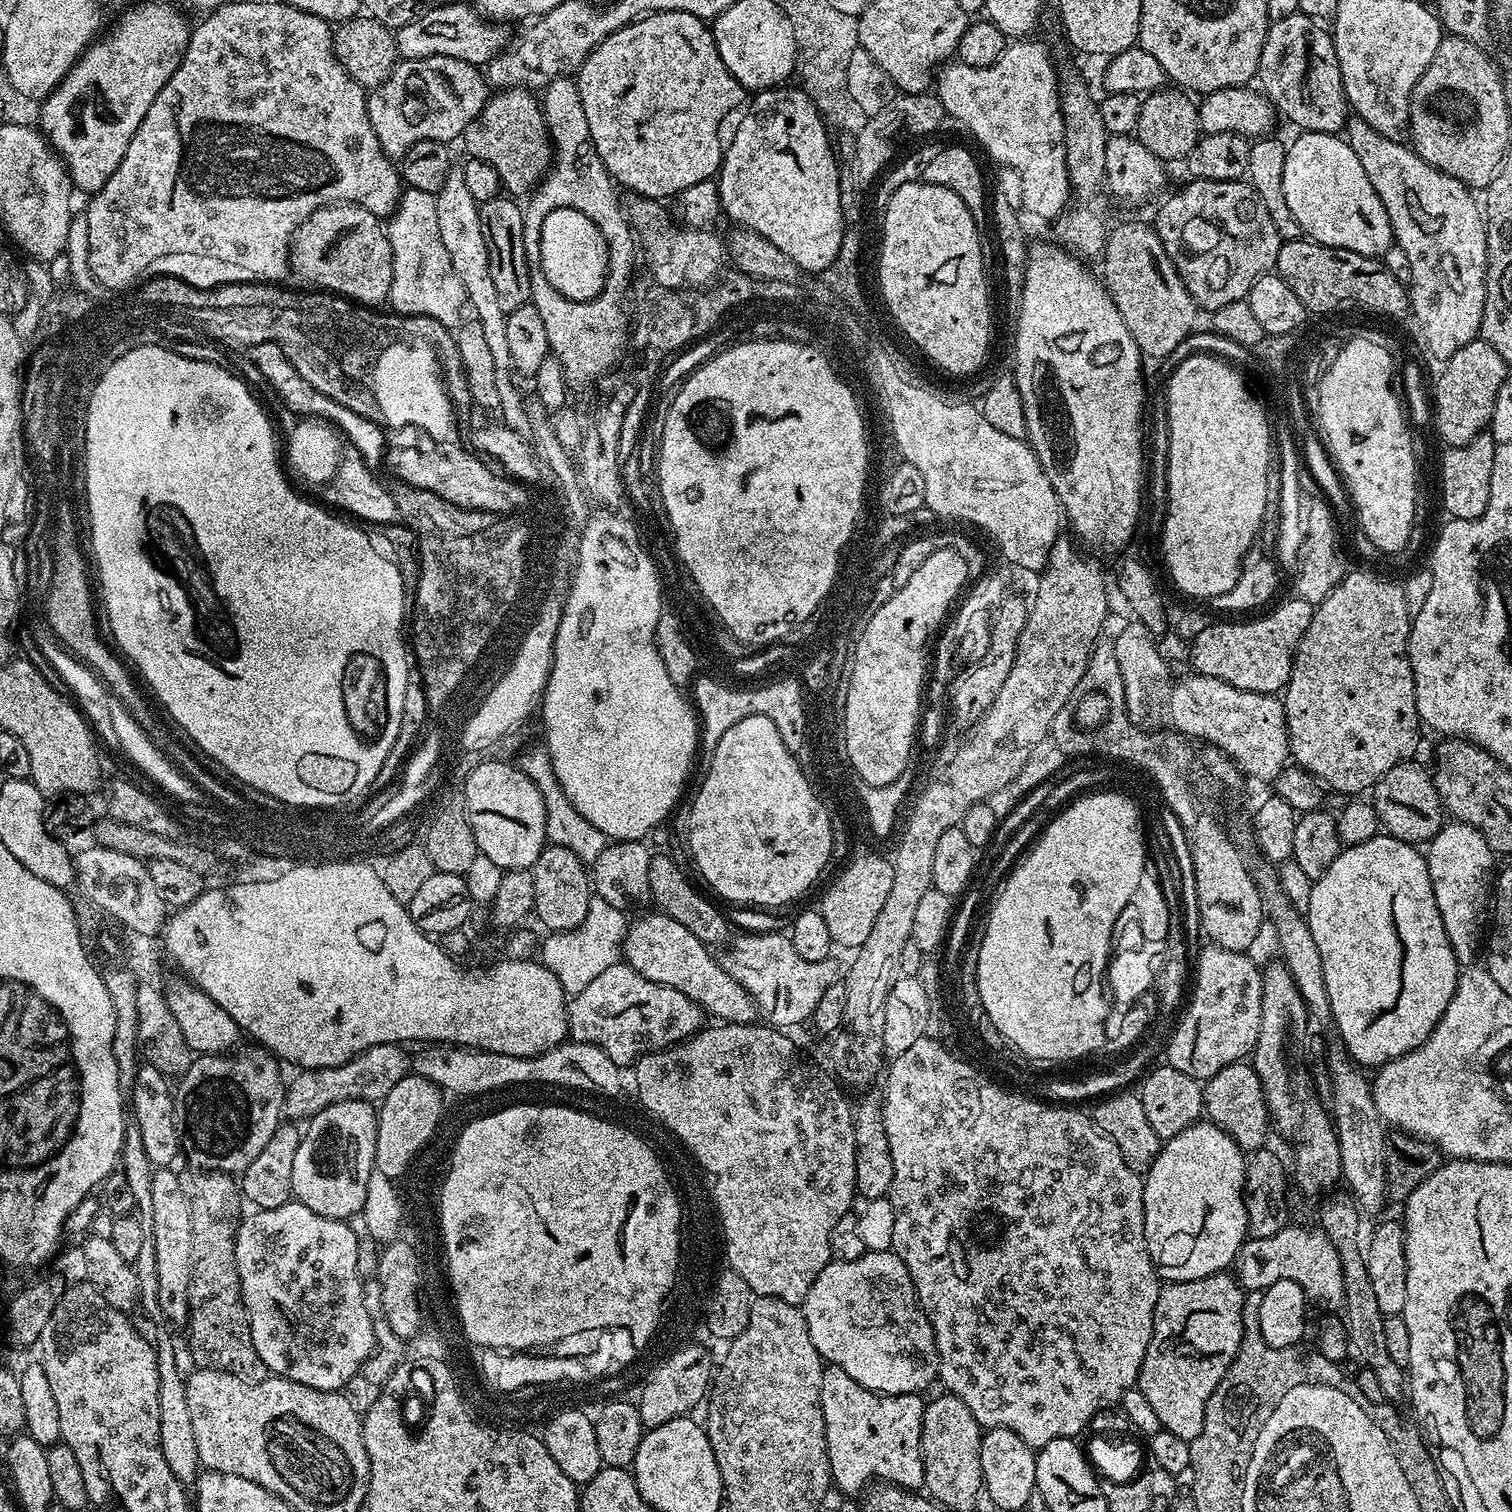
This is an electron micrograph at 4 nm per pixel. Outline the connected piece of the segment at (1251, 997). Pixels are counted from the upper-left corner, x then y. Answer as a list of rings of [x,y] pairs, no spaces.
[[[1208,946],[1208,949],[1194,960],[1194,980],[1196,985],[1191,985],[1190,995],[1183,1005],[1184,1013],[1168,1040],[1168,1056],[1166,1062],[1174,1070],[1182,1070],[1182,1074],[1190,1074],[1190,1078],[1201,1082],[1209,1080],[1218,1070],[1231,1064],[1241,1063],[1256,1047],[1260,1019],[1262,1018],[1262,972],[1247,954],[1231,952],[1225,948]]]

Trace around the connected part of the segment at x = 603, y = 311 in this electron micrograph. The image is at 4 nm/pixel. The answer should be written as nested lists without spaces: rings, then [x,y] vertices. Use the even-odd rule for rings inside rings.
[[[566,75],[551,80],[542,90],[542,107],[548,134],[552,137],[554,155],[548,171],[544,173],[540,183],[527,197],[528,205],[525,203],[522,208],[524,213],[524,257],[528,263],[528,277],[530,278],[530,303],[538,310],[538,315],[546,326],[546,338],[551,355],[562,366],[565,381],[569,385],[588,384],[591,380],[602,379],[619,362],[624,348],[626,352],[630,344],[630,324],[628,328],[628,316],[624,313],[624,295],[628,292],[628,279],[632,276],[632,236],[634,237],[634,232],[625,217],[621,201],[616,201],[617,185],[590,138],[590,125],[586,122],[586,110],[582,110],[582,94],[578,94],[575,79],[571,75]],[[559,208],[569,208],[586,214],[605,239],[608,251],[608,272],[605,274],[604,288],[593,300],[571,301],[570,298],[564,297],[547,281],[546,274],[543,273],[540,265],[539,238],[542,222],[551,211]]]

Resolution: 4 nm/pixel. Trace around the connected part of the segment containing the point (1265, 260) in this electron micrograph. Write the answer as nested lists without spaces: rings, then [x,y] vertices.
[[[1247,179],[1230,182],[1192,180],[1177,196],[1172,196],[1156,212],[1156,239],[1171,258],[1175,275],[1183,281],[1192,295],[1197,309],[1211,310],[1226,306],[1231,300],[1243,300],[1259,276],[1267,276],[1276,267],[1281,238],[1274,226],[1274,218],[1266,214],[1262,198],[1252,189]]]

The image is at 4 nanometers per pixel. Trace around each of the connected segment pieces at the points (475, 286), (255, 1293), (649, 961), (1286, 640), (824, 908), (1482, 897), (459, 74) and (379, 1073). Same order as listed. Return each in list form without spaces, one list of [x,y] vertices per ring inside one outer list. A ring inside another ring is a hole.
[[[454,166],[449,169],[442,190],[435,193],[435,198],[441,239],[450,256],[452,268],[465,289],[470,308],[475,311],[475,319],[480,321],[482,330],[485,331],[490,355],[497,362],[508,362],[510,349],[507,346],[506,313],[498,303],[497,290],[494,289],[494,282],[490,276],[488,244],[481,229],[479,205],[466,187],[466,178],[461,167]]]
[[[289,1202],[277,1208],[261,1208],[253,1213],[253,1216],[245,1215],[236,1230],[236,1265],[244,1291],[244,1305],[248,1308],[254,1350],[258,1350],[258,1358],[262,1358],[269,1373],[285,1376],[294,1382],[302,1382],[302,1386],[310,1386],[314,1390],[339,1392],[345,1387],[343,1384],[359,1377],[361,1366],[367,1362],[368,1356],[376,1347],[374,1316],[368,1313],[368,1304],[364,1301],[364,1284],[360,1281],[360,1240],[351,1228],[351,1223],[314,1214],[314,1210],[299,1202]]]
[[[652,910],[649,916],[641,920],[633,919],[624,935],[623,959],[642,978],[658,982],[686,994],[686,998],[699,1004],[701,1008],[712,1012],[717,1021],[725,1024],[755,1024],[758,1020],[756,1003],[748,996],[748,991],[734,978],[730,978],[723,963],[711,956],[709,945],[703,944],[682,922]]]
[[[1301,598],[1293,599],[1278,605],[1269,616],[1264,616],[1261,620],[1252,620],[1249,624],[1208,623],[1206,630],[1202,630],[1190,640],[1192,664],[1196,667],[1193,669],[1201,676],[1218,678],[1230,686],[1238,686],[1238,690],[1279,693],[1288,684],[1292,673],[1292,659],[1296,657],[1296,647],[1306,634],[1306,626],[1310,626],[1310,618],[1314,611],[1313,601]]]
[[[860,856],[857,860],[849,859],[843,865],[840,877],[824,892],[818,903],[818,911],[826,918],[826,927],[830,929],[833,945],[855,950],[870,938],[870,930],[874,930],[874,921],[882,906],[886,906],[886,898],[890,894],[890,885],[894,882],[894,870],[891,859],[884,856]]]
[[[1452,820],[1428,842],[1424,857],[1439,914],[1457,963],[1471,967],[1477,961],[1476,954],[1479,948],[1481,951],[1490,920],[1495,853],[1476,827]]]
[[[445,56],[400,60],[390,78],[367,93],[368,117],[384,155],[399,158],[414,142],[459,141],[489,95],[483,71],[470,62]]]
[[[375,1044],[337,1068],[309,1068],[297,1071],[297,1076],[292,1081],[287,1081],[284,1090],[283,1115],[288,1118],[311,1118],[343,1100],[382,1101],[386,1094],[390,1094],[390,1090],[394,1090],[394,1086],[398,1086],[398,1082],[402,1082],[411,1061],[412,1057],[405,1045]]]

